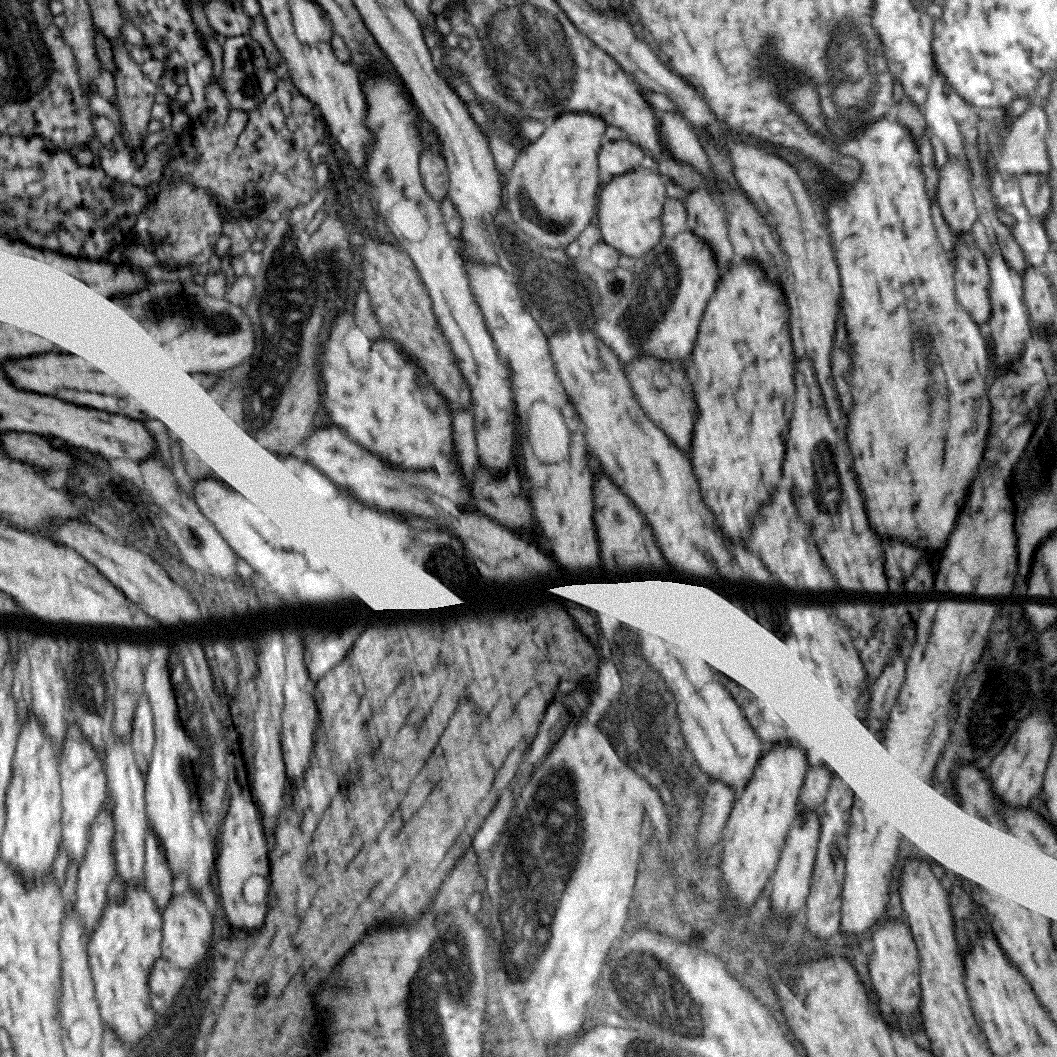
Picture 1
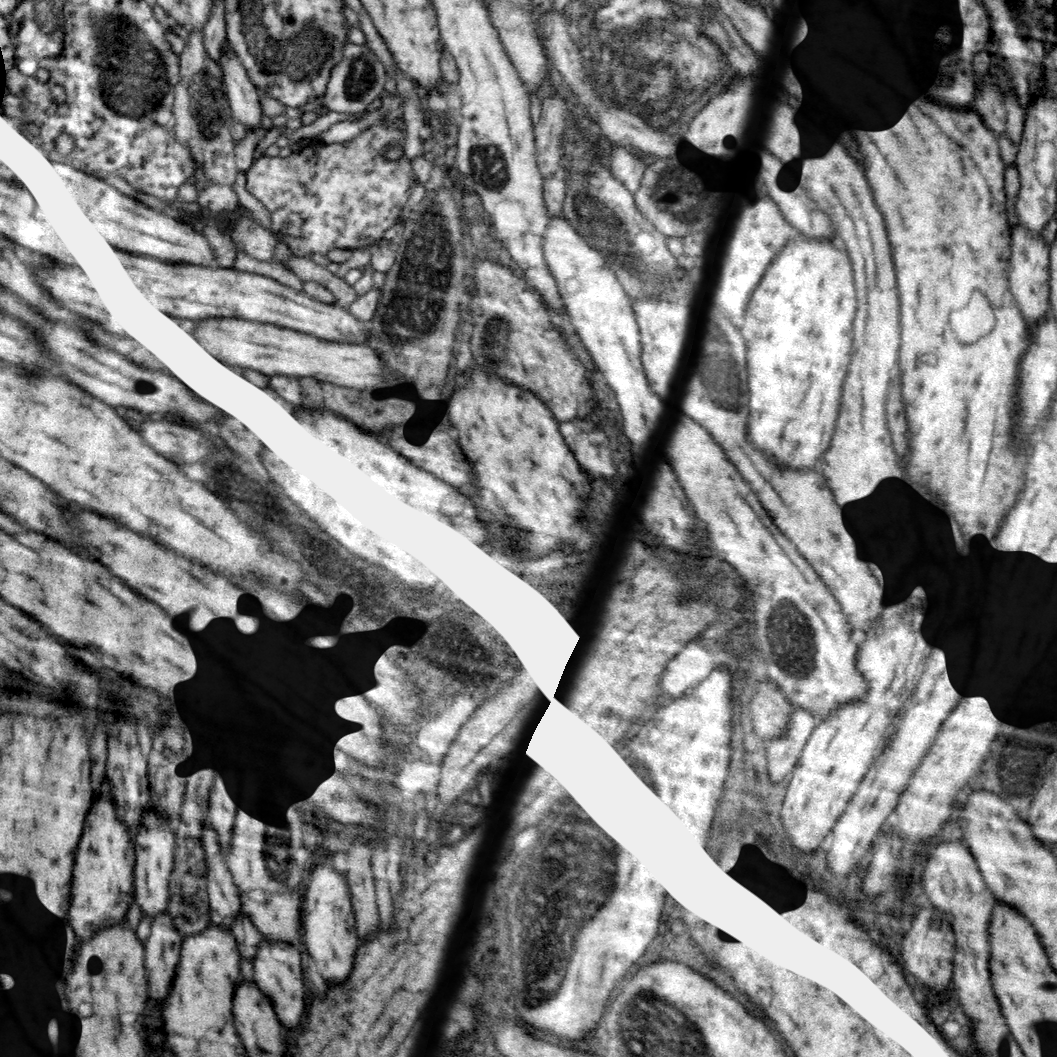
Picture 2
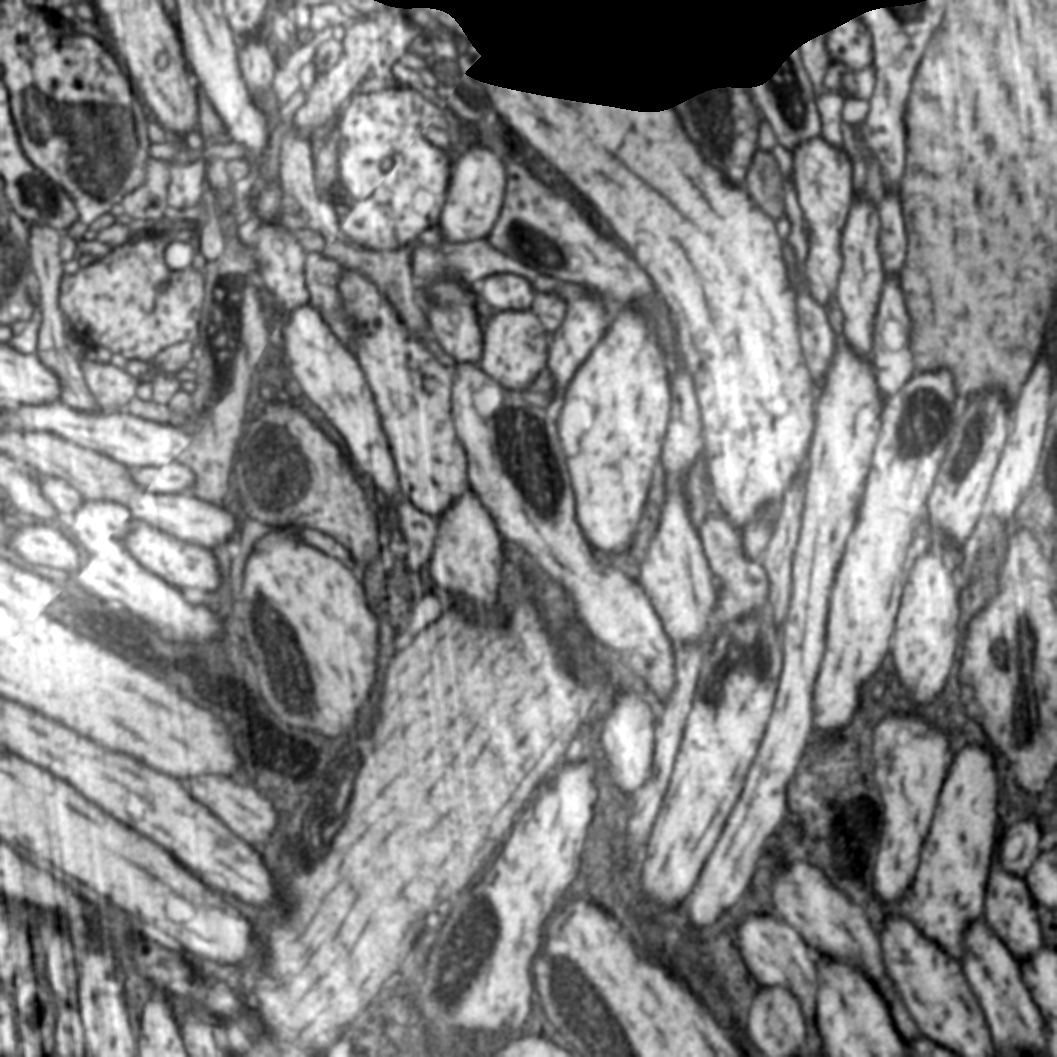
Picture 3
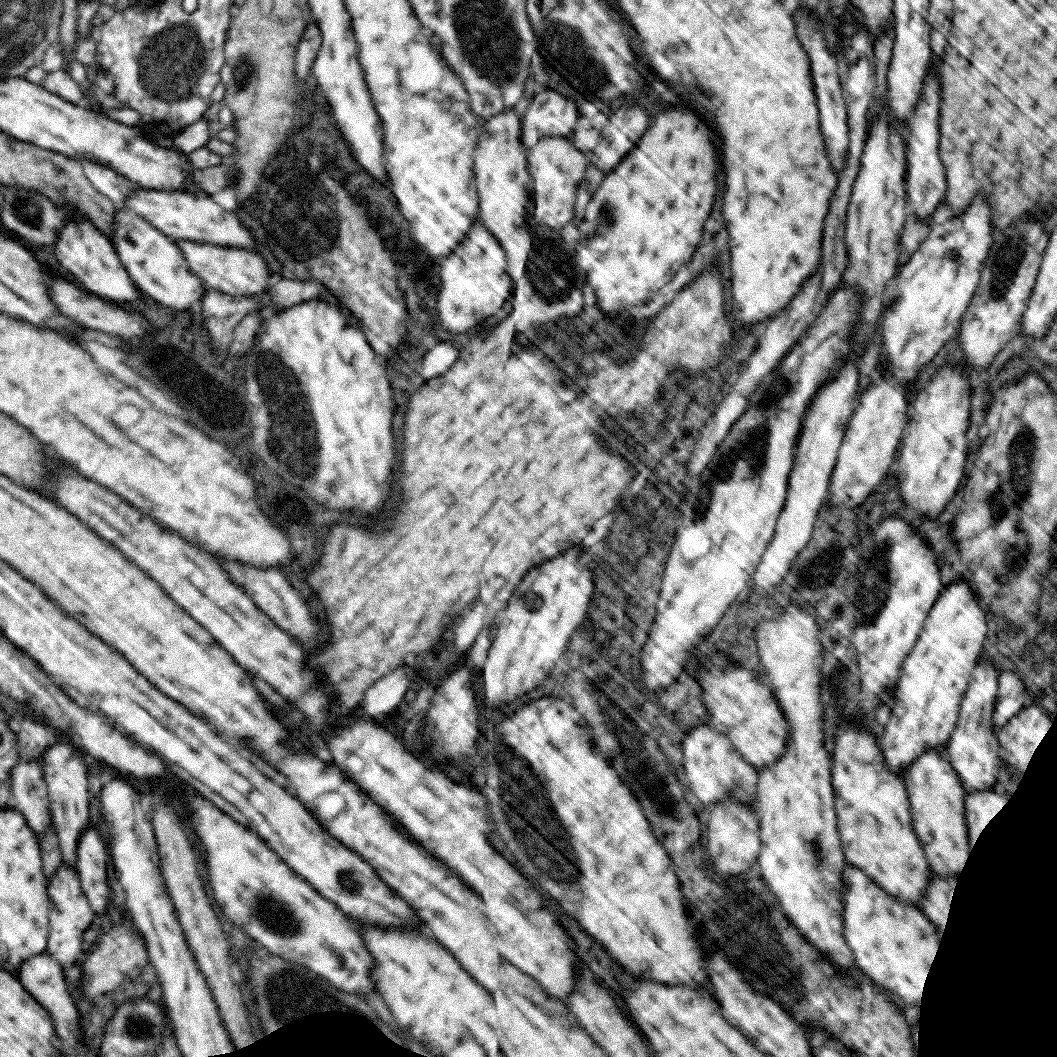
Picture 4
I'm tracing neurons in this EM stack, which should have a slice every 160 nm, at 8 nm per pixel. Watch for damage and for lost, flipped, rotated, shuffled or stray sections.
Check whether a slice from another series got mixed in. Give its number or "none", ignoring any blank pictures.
none

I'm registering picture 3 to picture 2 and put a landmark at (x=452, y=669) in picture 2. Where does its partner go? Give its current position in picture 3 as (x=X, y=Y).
(x=263, y=755)

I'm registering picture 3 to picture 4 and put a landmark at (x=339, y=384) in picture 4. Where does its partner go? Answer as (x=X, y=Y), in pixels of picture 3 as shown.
(x=336, y=637)

